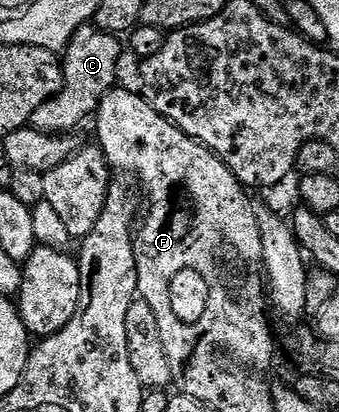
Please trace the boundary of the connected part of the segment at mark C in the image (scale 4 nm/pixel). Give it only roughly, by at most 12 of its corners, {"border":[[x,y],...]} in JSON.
{"border":[[90,22],[61,57],[62,89],[29,127],[70,134],[119,83],[115,33]]}

